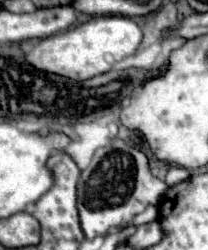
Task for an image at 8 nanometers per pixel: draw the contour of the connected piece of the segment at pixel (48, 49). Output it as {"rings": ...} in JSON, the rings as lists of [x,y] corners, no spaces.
{"rings":[[[96,16],[80,26],[74,26],[62,34],[40,40],[28,54],[26,60],[44,72],[60,74],[70,80],[88,80],[98,74],[112,70],[112,66],[136,52],[142,42],[140,26],[126,16]]]}

